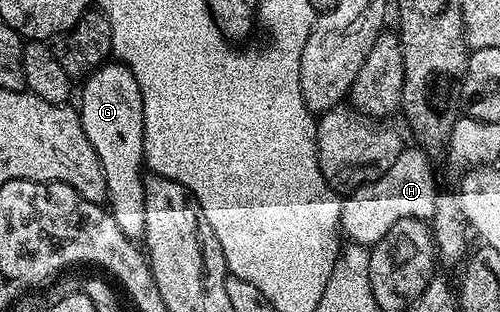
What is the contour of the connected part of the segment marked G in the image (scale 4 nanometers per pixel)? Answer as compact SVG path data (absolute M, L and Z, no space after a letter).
M110 61L98 71L86 75L80 87L81 124L83 133L87 133L87 141L91 141L91 149L99 153L103 177L107 177L107 209L129 239L140 240L144 236L147 221L143 213L146 176L141 175L145 167L141 90L135 77L120 61Z

